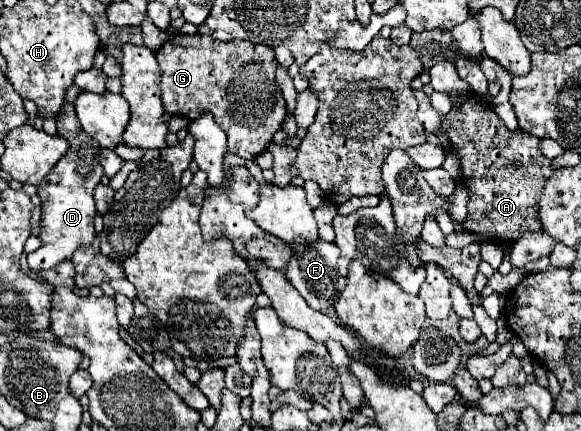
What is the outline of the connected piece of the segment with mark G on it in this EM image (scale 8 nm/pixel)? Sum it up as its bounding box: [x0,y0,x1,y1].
[155,33,287,159]

